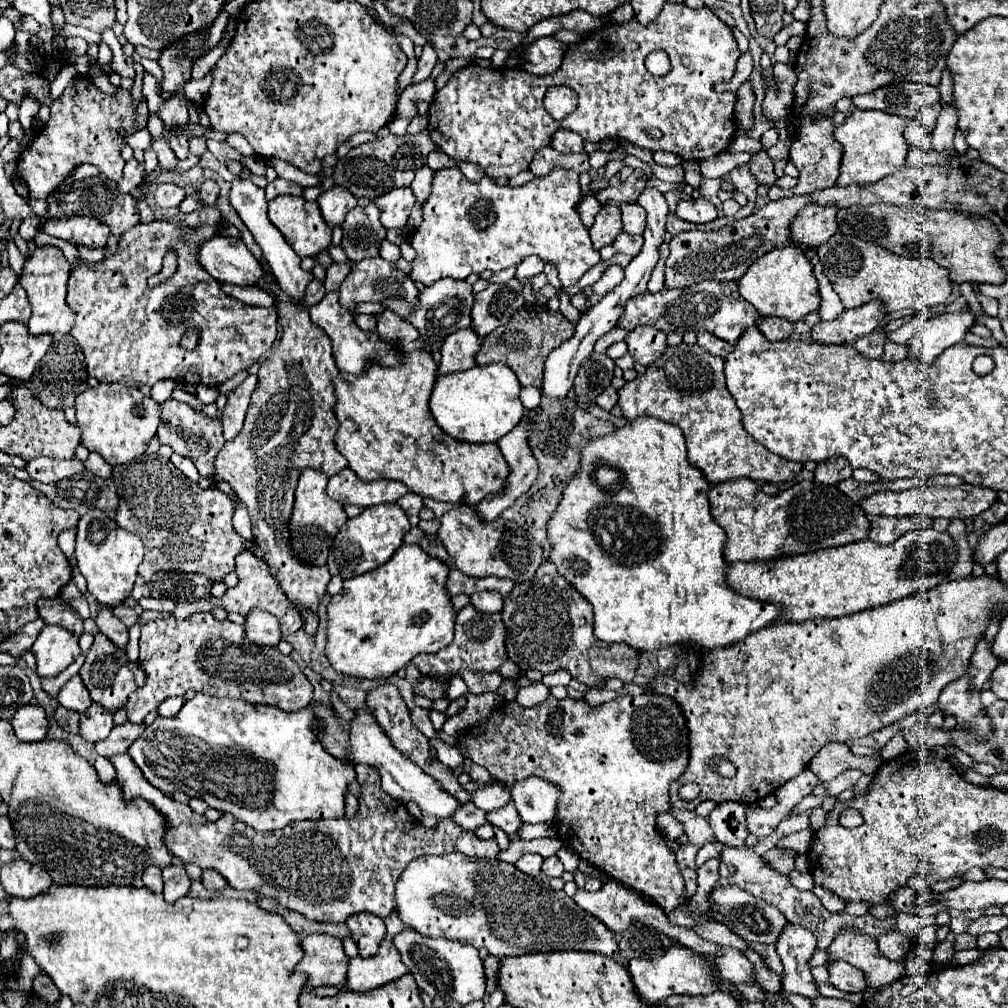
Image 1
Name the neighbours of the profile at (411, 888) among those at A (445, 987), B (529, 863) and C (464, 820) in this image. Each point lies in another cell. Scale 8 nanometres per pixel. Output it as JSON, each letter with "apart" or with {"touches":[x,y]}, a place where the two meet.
{"A":{"touches":[441,937]},"B":{"touches":[523,872]},"C":"apart"}

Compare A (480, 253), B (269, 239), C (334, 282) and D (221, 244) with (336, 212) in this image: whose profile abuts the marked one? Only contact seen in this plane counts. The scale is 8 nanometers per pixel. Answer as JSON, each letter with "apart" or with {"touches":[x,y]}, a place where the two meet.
{"A":"apart","B":"apart","C":"apart","D":"apart"}

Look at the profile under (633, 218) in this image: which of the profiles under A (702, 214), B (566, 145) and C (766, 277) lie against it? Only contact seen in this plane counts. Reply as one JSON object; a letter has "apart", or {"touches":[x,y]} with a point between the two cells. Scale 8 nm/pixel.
{"A":"apart","B":"apart","C":"apart"}

